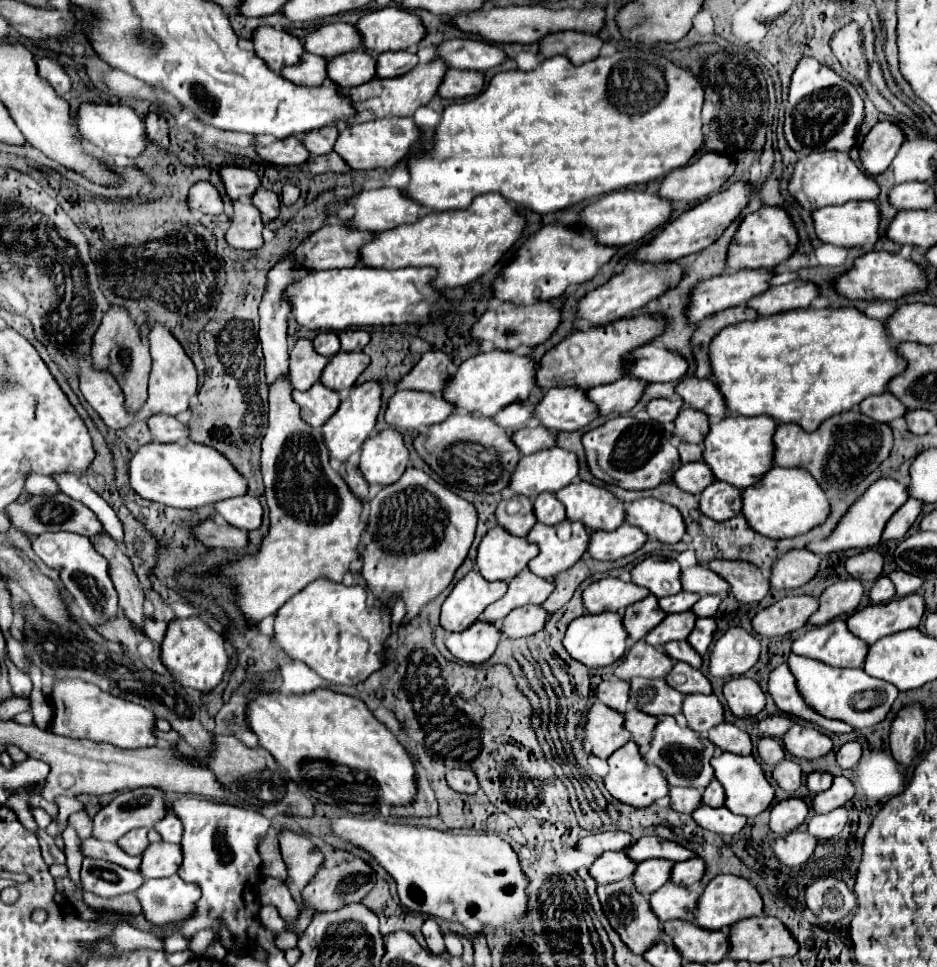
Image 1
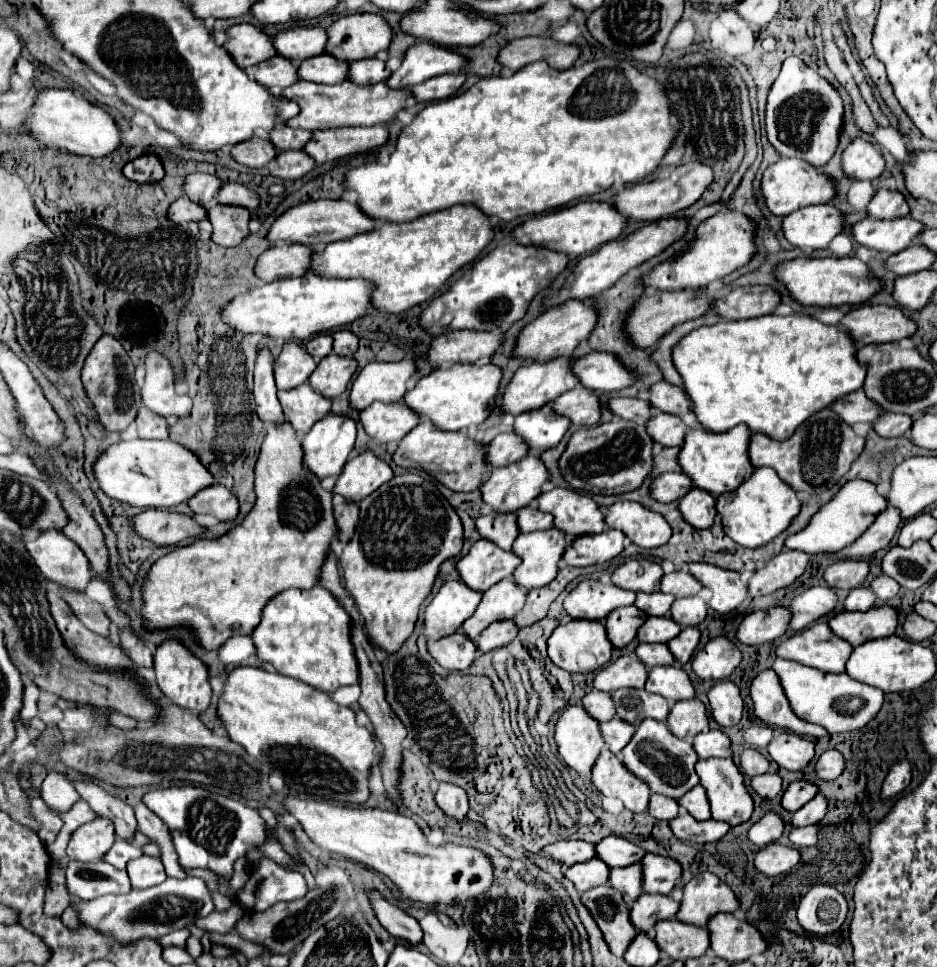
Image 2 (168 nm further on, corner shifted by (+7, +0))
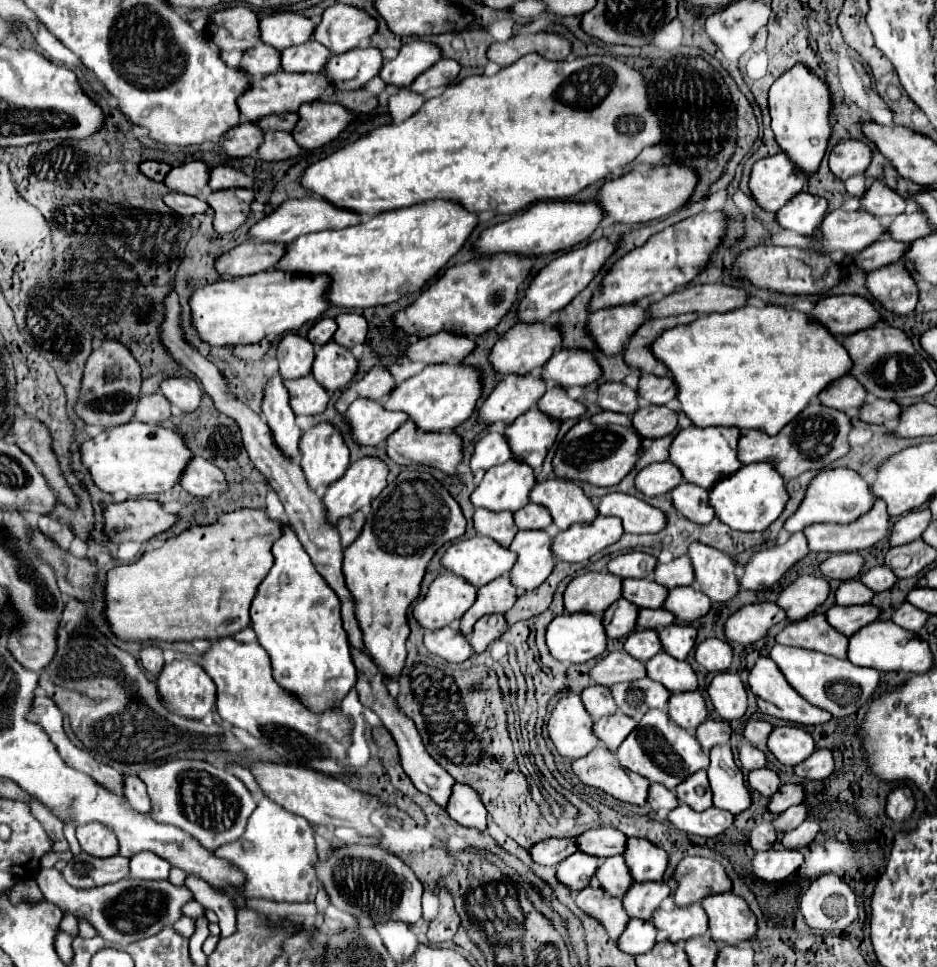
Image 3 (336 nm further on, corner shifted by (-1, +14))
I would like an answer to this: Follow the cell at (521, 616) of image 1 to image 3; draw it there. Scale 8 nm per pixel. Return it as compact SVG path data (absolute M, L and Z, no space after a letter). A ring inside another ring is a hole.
M493 614L493 616L479 618L479 622L473 626L473 632L471 632L471 638L469 638L469 644L471 644L473 652L483 652L505 630L507 630L507 624L505 624L503 614Z

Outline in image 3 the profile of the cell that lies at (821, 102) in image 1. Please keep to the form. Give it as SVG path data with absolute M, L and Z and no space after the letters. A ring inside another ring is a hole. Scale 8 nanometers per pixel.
M797 64L783 76L779 76L769 90L769 114L775 140L787 154L787 158L793 162L793 166L801 170L805 176L813 176L819 170L819 164L825 156L827 140L831 134L831 108L833 102L827 84L821 82L803 64Z

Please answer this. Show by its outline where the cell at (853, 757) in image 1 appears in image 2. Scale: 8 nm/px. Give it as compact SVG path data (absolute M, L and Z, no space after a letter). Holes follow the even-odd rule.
M825 750L817 764L815 764L817 776L823 780L835 780L845 770L845 758L839 750Z

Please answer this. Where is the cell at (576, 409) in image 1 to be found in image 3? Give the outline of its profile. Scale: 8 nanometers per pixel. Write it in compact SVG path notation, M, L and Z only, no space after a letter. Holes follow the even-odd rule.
M529 410L505 430L505 440L515 460L529 464L533 470L541 468L547 450L553 446L559 422L545 418L539 410Z

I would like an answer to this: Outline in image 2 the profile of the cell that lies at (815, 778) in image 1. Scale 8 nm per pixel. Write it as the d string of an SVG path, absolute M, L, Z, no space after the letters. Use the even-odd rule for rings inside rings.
M795 780L789 784L789 788L783 794L781 806L789 812L799 810L803 804L807 804L817 794L817 786L809 780Z

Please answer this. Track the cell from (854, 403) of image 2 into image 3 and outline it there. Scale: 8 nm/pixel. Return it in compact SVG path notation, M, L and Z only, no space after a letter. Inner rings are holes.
M841 376L837 380L833 380L821 394L819 394L819 402L823 406L835 408L835 410L851 410L851 408L859 408L865 402L865 388L849 376Z

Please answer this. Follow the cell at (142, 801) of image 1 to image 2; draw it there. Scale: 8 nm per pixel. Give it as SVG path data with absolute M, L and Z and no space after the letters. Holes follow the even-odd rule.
M97 816L95 820L79 826L71 834L67 856L71 860L81 860L81 862L101 860L113 842L115 842L113 822L105 816Z

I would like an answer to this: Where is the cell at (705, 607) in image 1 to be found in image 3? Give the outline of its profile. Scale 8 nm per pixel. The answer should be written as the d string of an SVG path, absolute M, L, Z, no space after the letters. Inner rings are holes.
M685 586L685 588L673 588L669 590L663 608L669 610L679 624L691 624L693 620L705 616L709 612L711 600L697 590L697 586Z

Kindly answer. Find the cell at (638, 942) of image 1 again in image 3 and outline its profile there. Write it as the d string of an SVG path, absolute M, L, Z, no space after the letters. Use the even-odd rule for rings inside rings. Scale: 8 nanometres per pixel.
M587 886L575 896L575 904L591 918L595 918L609 934L609 938L617 940L621 936L621 930L625 930L625 922L629 916L625 914L625 908L621 906L619 898L611 898L611 894L605 894L599 886Z

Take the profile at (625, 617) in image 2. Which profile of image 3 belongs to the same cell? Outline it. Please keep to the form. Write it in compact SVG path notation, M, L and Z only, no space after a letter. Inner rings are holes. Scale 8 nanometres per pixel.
M619 598L603 614L603 626L607 638L623 638L633 632L637 620L637 608L631 602Z

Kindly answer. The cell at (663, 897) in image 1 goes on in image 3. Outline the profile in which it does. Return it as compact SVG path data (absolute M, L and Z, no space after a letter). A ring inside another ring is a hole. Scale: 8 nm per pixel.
M635 882L627 890L623 898L625 912L631 918L641 918L641 920L651 920L653 912L659 908L661 900L671 894L667 882Z

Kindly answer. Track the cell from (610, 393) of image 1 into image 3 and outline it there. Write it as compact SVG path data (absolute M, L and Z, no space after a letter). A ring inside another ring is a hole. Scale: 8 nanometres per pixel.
M547 386L547 392L539 398L537 408L549 418L561 422L567 418L581 418L585 414L585 406L567 398L565 390L557 390L557 386Z

